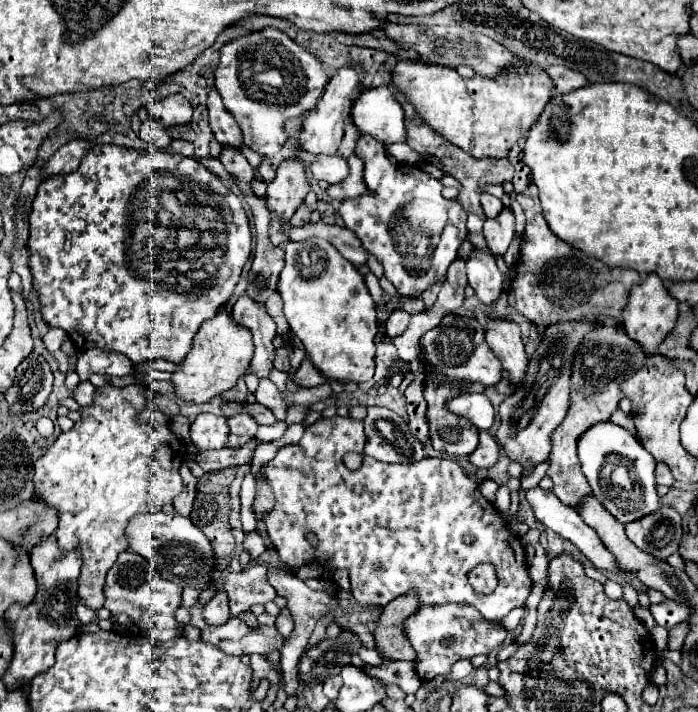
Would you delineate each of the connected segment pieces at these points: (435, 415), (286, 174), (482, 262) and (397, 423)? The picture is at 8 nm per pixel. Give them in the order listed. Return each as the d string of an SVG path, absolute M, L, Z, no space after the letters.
M426 365L426 379L424 379L424 399L428 403L426 409L426 421L430 427L430 443L436 451L446 453L446 455L454 455L454 457L468 457L476 445L478 445L478 429L468 423L468 419L454 415L448 411L448 401L454 399L456 395L462 395L462 381L458 379L448 379L444 373L440 373L436 367Z
M284 161L276 169L276 177L266 187L266 207L270 211L268 239L274 247L282 247L290 241L282 225L292 219L308 191L310 183L302 161Z
M474 247L466 259L468 283L476 291L476 297L486 305L494 307L496 299L502 293L504 275L496 267L496 259L490 253Z
M368 407L368 417L364 419L366 447L364 453L382 463L414 463L424 459L424 449L420 441L408 431L408 423L386 407Z

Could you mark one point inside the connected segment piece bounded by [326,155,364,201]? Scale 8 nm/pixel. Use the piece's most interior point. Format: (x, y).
(353, 185)

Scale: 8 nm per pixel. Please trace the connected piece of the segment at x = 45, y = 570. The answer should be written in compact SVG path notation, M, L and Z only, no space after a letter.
M50 535L30 553L30 565L38 583L38 593L28 607L12 605L4 613L4 621L12 631L14 655L4 673L4 685L10 689L26 687L36 675L46 673L54 665L56 647L76 635L76 579L80 575L80 551L62 553L56 547L56 537Z

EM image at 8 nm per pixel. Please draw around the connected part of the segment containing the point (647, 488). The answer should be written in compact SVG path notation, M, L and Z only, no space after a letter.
M604 421L592 427L588 435L580 437L578 457L580 457L582 473L586 475L592 487L592 495L620 523L626 525L638 521L660 509L662 503L658 495L658 483L654 479L656 461L624 427L614 425L612 421Z

